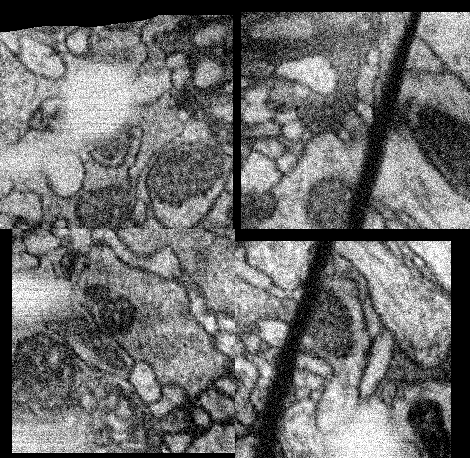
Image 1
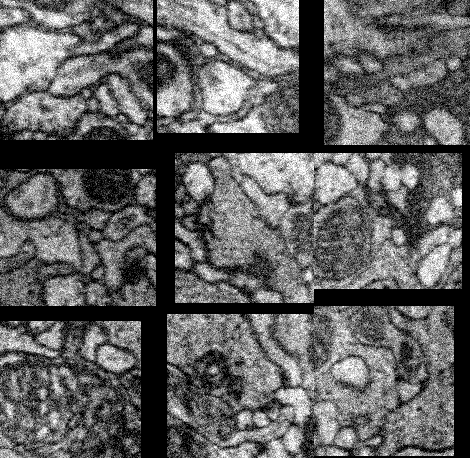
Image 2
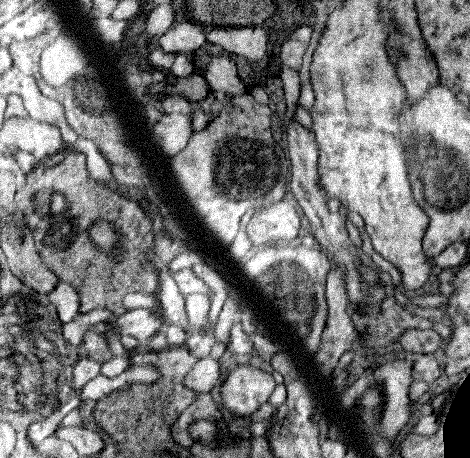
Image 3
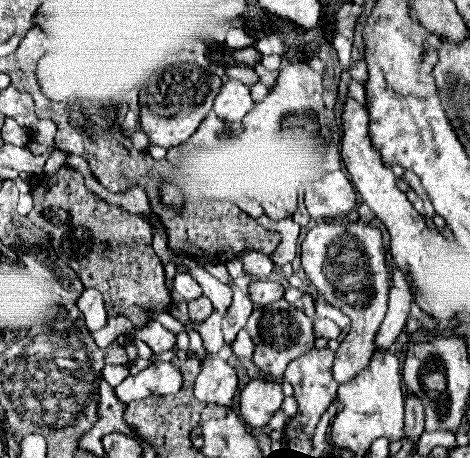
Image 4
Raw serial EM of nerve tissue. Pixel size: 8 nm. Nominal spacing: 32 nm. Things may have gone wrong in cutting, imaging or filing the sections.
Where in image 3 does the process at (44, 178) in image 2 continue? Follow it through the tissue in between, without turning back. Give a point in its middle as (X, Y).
(247, 390)

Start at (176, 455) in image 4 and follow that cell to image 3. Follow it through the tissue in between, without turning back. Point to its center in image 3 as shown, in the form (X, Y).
(141, 417)

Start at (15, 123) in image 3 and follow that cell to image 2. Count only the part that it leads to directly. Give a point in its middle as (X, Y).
(294, 441)

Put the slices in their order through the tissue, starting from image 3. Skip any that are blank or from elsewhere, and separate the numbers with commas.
3, 4, 1, 2

